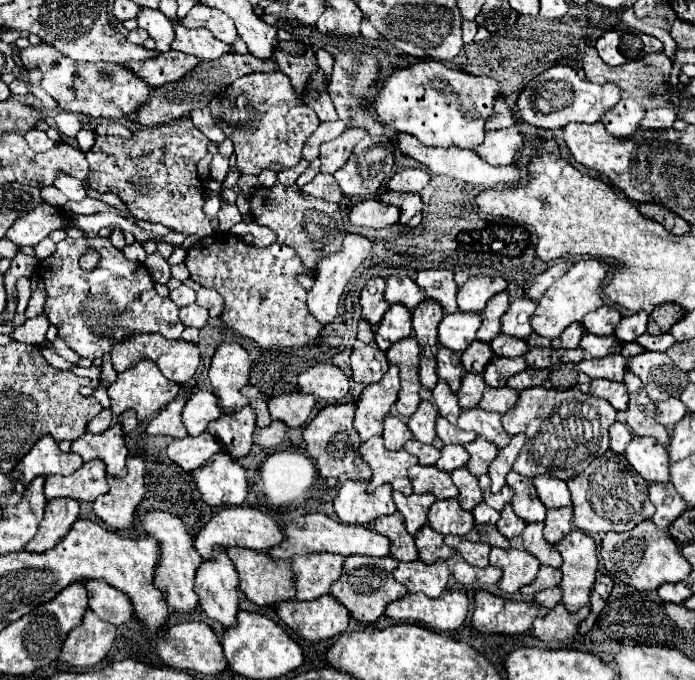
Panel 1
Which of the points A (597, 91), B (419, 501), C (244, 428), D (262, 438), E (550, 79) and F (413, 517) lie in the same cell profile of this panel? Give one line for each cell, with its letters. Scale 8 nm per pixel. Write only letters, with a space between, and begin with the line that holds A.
A E
B F
C
D

